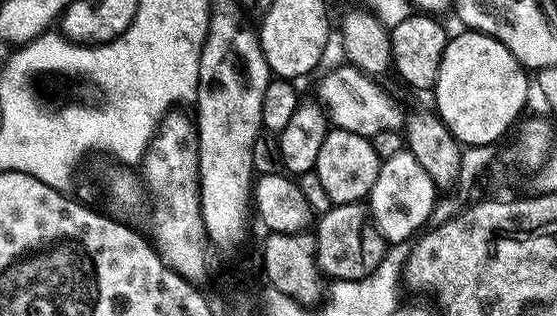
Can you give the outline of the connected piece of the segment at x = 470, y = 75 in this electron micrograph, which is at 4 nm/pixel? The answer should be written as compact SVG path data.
M469 29L463 33L453 33L446 44L434 87L434 110L457 142L465 147L491 147L492 142L498 141L512 125L513 129L525 113L530 74L504 45L489 34Z

